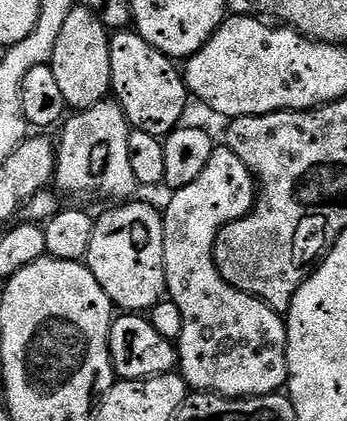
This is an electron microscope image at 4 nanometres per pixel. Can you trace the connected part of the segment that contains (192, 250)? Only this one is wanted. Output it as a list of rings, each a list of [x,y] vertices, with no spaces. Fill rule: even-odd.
[[[221,146],[213,151],[203,174],[191,182],[191,186],[183,186],[172,193],[169,205],[163,208],[165,218],[165,237],[163,238],[163,262],[165,263],[165,286],[167,289],[168,299],[179,306],[179,314],[183,314],[183,334],[176,340],[177,345],[177,363],[179,365],[179,375],[184,378],[193,392],[213,392],[216,396],[226,396],[228,400],[246,400],[249,396],[270,396],[273,392],[281,392],[289,383],[289,367],[287,366],[287,330],[285,329],[286,321],[282,313],[276,312],[271,306],[267,306],[259,298],[255,298],[246,292],[240,292],[235,286],[231,286],[219,274],[215,266],[213,251],[219,230],[223,230],[231,222],[243,218],[254,206],[257,199],[258,187],[249,173],[249,165],[244,164],[233,153],[229,147]]]

